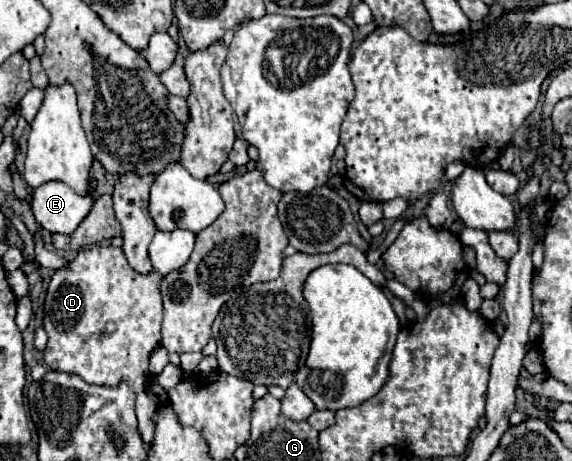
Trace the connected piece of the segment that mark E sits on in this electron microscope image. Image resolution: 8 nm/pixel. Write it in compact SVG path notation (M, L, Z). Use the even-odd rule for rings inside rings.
M47 182L33 192L31 210L37 224L47 232L71 234L95 204L93 186L87 194L77 194L63 182Z

